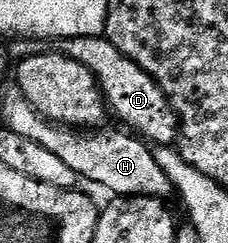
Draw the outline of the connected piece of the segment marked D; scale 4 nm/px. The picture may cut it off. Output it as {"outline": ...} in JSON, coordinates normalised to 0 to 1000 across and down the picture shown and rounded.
{"outline":[[[452,144],[346,148],[259,169],[254,210],[276,230],[360,255],[439,346],[461,432],[531,494],[548,531],[575,535],[610,572],[667,601],[759,605],[789,572],[789,477],[763,449],[711,354],[623,288],[553,222],[535,222]]]}

